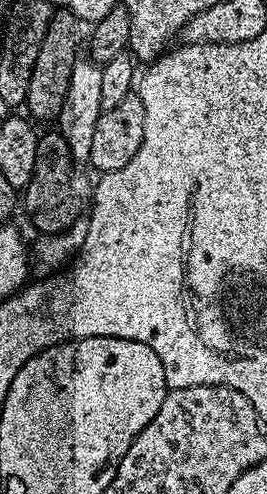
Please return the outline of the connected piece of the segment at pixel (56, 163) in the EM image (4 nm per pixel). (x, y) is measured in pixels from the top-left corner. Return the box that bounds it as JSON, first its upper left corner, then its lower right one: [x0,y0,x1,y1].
[24,130,92,235]

